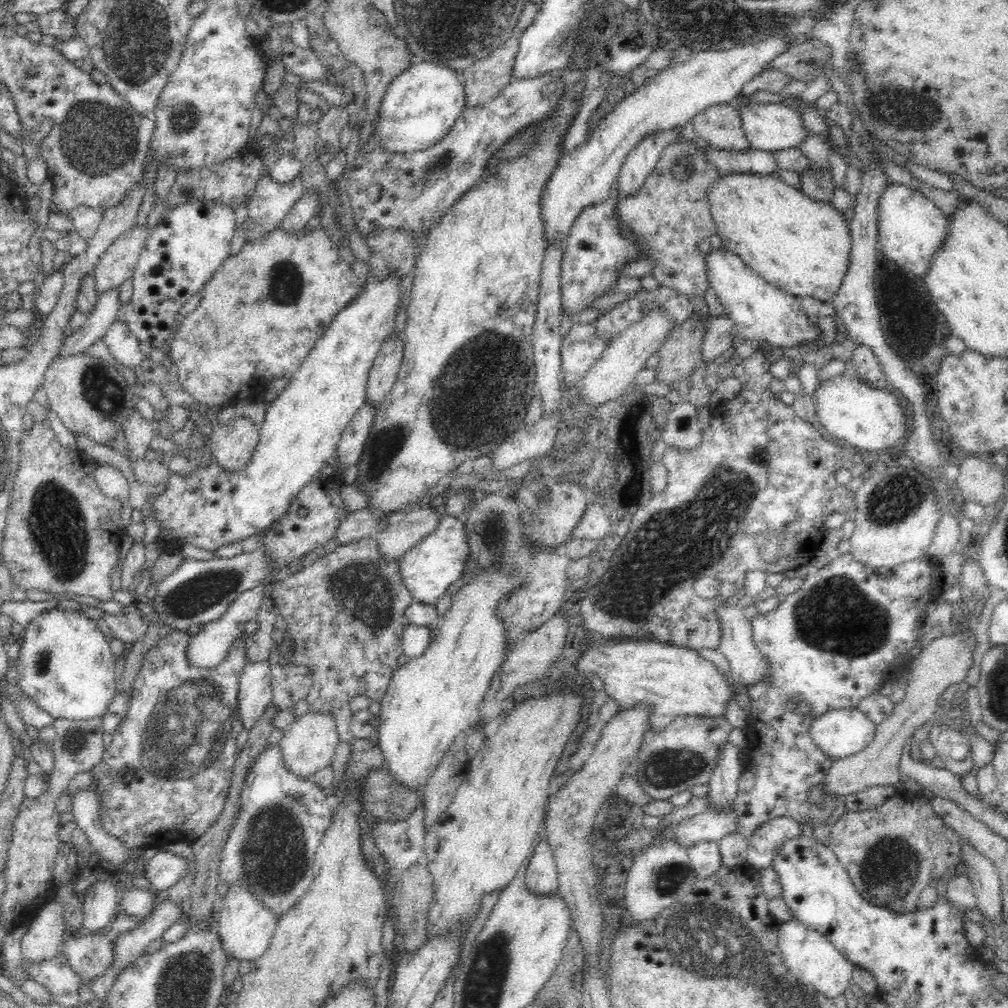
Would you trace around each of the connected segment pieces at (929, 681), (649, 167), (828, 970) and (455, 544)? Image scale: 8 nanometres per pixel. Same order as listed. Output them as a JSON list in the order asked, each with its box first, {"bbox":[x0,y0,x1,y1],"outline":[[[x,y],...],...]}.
[{"bbox":[821,631,975,796],"outline":[[[964,631],[953,636],[942,636],[925,644],[918,658],[911,660],[911,674],[900,703],[894,704],[890,716],[875,724],[872,740],[862,750],[849,757],[833,759],[832,766],[821,782],[825,796],[844,796],[878,785],[895,785],[900,780],[900,760],[903,748],[922,724],[932,721],[944,710],[939,696],[953,682],[964,685],[967,672],[972,665],[975,646],[973,632]]]},{"bbox":[617,128,681,197],"outline":[[[676,128],[671,133],[654,132],[646,136],[626,158],[617,176],[617,194],[620,197],[634,196],[642,190],[646,178],[656,168],[662,152],[676,142],[681,135],[681,129]]]},{"bbox":[778,918,856,999],"outline":[[[792,918],[779,922],[778,946],[785,965],[791,974],[804,984],[812,986],[819,994],[835,999],[846,992],[853,983],[853,972],[856,966],[841,953],[827,936],[820,934],[812,928],[806,928],[800,921]]]},{"bbox":[397,514,468,604],"outline":[[[443,514],[438,520],[434,532],[422,538],[397,560],[400,564],[400,578],[403,586],[410,592],[413,600],[434,604],[443,592],[453,583],[467,563],[468,545],[464,535],[464,525],[455,517]]]}]

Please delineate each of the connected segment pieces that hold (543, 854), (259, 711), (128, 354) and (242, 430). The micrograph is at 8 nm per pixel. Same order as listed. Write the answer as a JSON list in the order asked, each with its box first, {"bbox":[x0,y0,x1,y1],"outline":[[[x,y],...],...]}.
[{"bbox":[524,837,559,893],"outline":[[[543,837],[538,838],[524,864],[526,885],[534,893],[558,893],[559,880],[553,852]]]},{"bbox":[236,661,272,730],"outline":[[[268,661],[250,662],[244,665],[239,676],[236,708],[239,721],[250,730],[271,704],[272,677]]]},{"bbox":[103,319,145,371],"outline":[[[114,319],[106,329],[103,340],[106,342],[109,352],[116,358],[124,371],[134,370],[140,361],[145,358],[140,353],[138,338],[130,330],[130,326],[122,319]]]},{"bbox":[208,417,259,472],"outline":[[[238,417],[221,425],[217,422],[212,422],[208,425],[209,437],[211,438],[211,451],[213,462],[224,472],[240,472],[252,458],[254,450],[259,442],[259,427],[254,425],[250,419]]]}]

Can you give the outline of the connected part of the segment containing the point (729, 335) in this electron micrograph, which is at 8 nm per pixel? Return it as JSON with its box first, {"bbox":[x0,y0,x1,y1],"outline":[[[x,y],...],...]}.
{"bbox":[701,313,736,362],"outline":[[[722,313],[709,318],[709,327],[703,338],[701,358],[710,362],[718,358],[722,352],[731,347],[732,339],[736,336],[736,329],[730,319]]]}

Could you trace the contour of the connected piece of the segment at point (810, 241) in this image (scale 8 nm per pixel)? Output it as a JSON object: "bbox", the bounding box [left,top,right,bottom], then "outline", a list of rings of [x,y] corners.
{"bbox":[706,172,851,302],"outline":[[[731,172],[720,175],[713,183],[708,185],[706,189],[706,200],[709,204],[712,222],[715,226],[715,232],[719,235],[721,246],[737,254],[754,274],[761,276],[764,280],[768,281],[771,286],[781,289],[787,294],[794,295],[797,298],[802,296],[810,296],[818,298],[823,302],[829,302],[831,297],[834,296],[844,271],[847,267],[848,253],[850,252],[851,238],[849,228],[846,227],[842,213],[838,213],[831,204],[822,204],[817,200],[812,200],[810,196],[804,196],[802,191],[796,187],[788,185],[784,181],[778,179],[774,174],[758,174],[746,172]]]}

